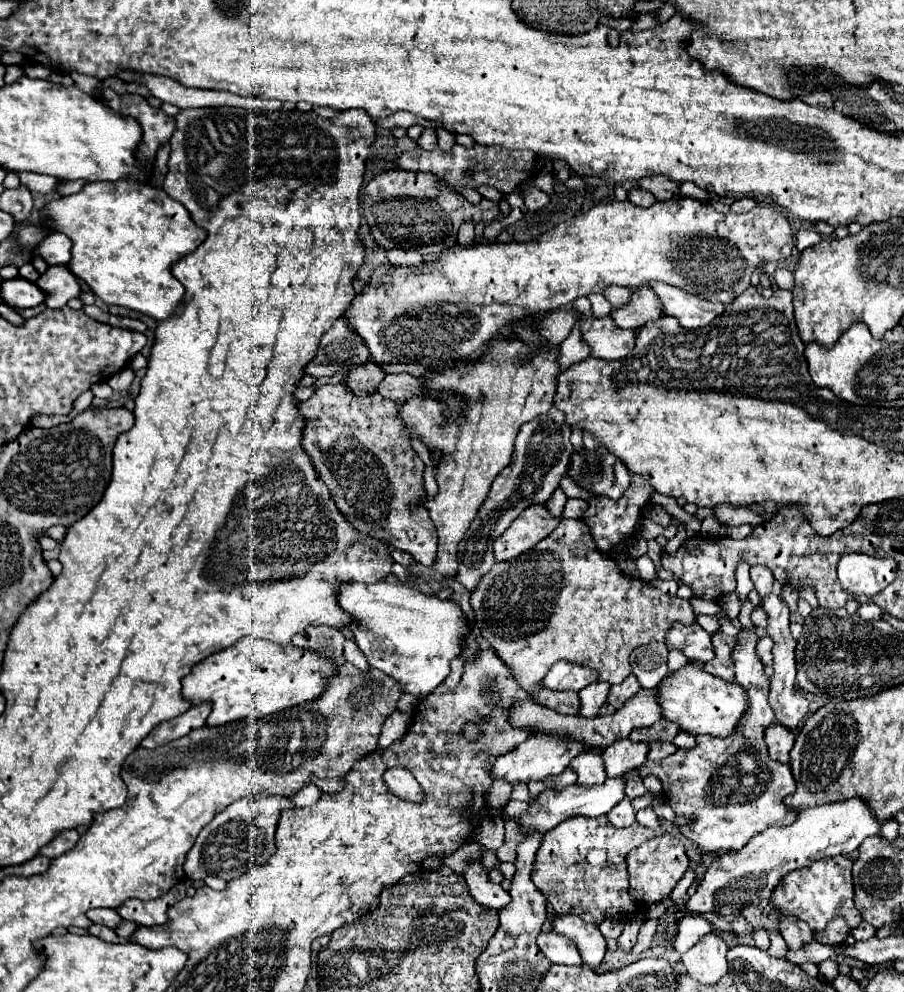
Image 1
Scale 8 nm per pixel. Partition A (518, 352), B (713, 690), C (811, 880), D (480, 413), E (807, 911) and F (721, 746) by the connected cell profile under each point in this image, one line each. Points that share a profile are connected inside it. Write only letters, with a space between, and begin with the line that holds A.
A D
B
C E
F

